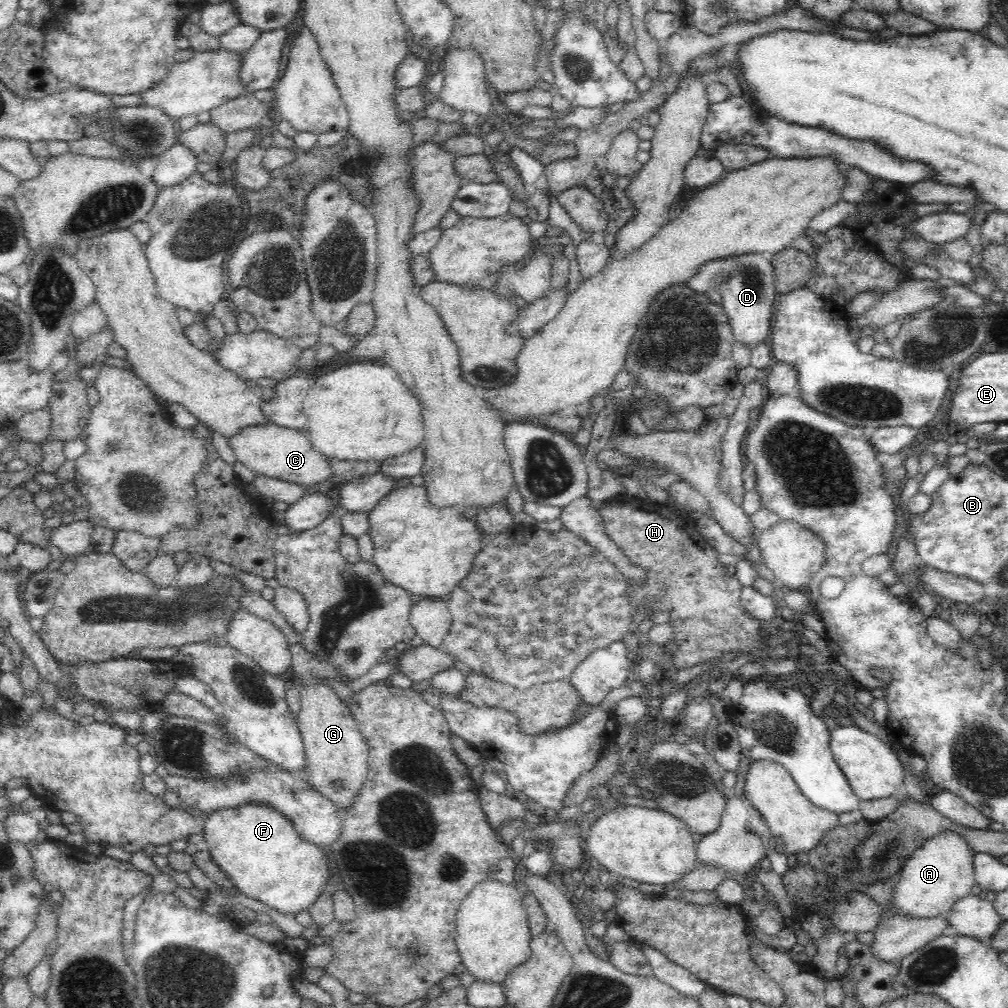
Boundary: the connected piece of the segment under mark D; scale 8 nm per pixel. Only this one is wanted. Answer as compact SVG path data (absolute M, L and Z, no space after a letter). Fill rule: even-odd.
M747 252L707 260L697 266L686 283L699 293L706 293L707 290L718 291L722 298L720 304L728 316L737 342L746 343L752 348L769 335L774 299L779 294L776 290L775 272L768 255ZM720 274L725 276L723 281L720 281Z

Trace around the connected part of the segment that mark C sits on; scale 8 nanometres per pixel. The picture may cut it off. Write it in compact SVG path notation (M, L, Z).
M272 423L245 426L236 434L226 437L227 445L234 453L235 462L244 464L246 468L255 472L256 475L264 475L270 478L278 478L286 482L296 483L302 486L316 484L328 480L331 475L330 465L326 455L318 452L309 440L308 430L294 430Z

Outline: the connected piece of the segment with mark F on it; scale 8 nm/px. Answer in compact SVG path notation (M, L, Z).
M245 805L238 810L216 810L207 815L201 826L201 833L204 847L209 852L212 862L231 879L233 888L252 900L266 904L278 914L296 916L304 910L309 911L326 885L329 876L326 869L327 859L320 846L304 842L297 835L292 823L273 808Z

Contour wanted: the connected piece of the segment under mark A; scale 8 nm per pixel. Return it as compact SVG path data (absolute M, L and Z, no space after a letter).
M942 832L910 854L902 868L898 884L889 899L888 910L893 915L903 914L909 918L936 918L945 916L952 905L966 895L972 894L975 885L973 850L953 832Z

